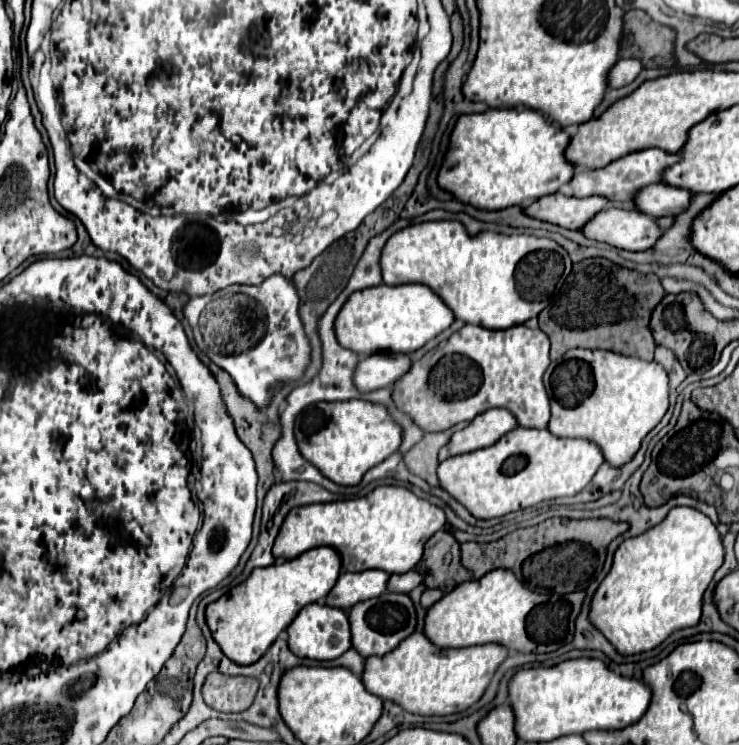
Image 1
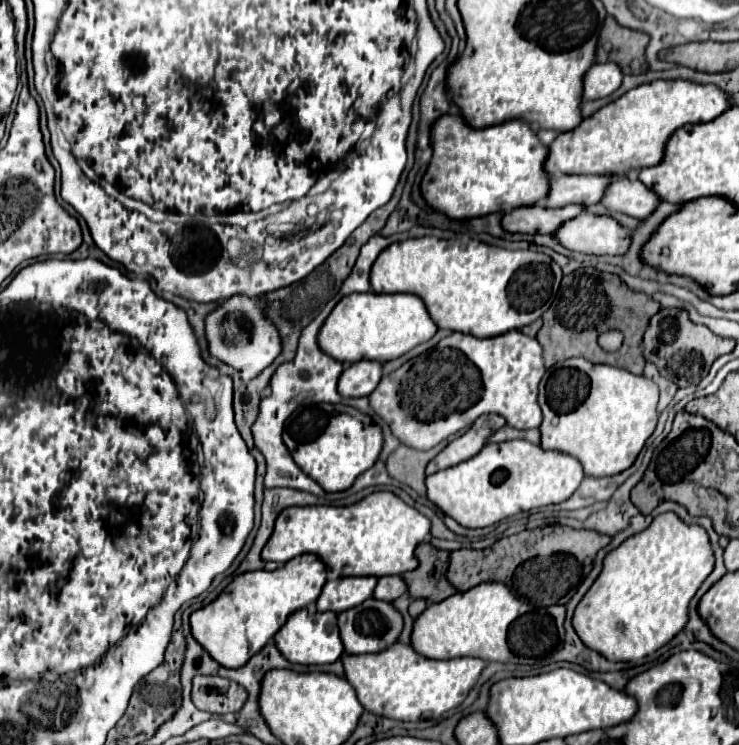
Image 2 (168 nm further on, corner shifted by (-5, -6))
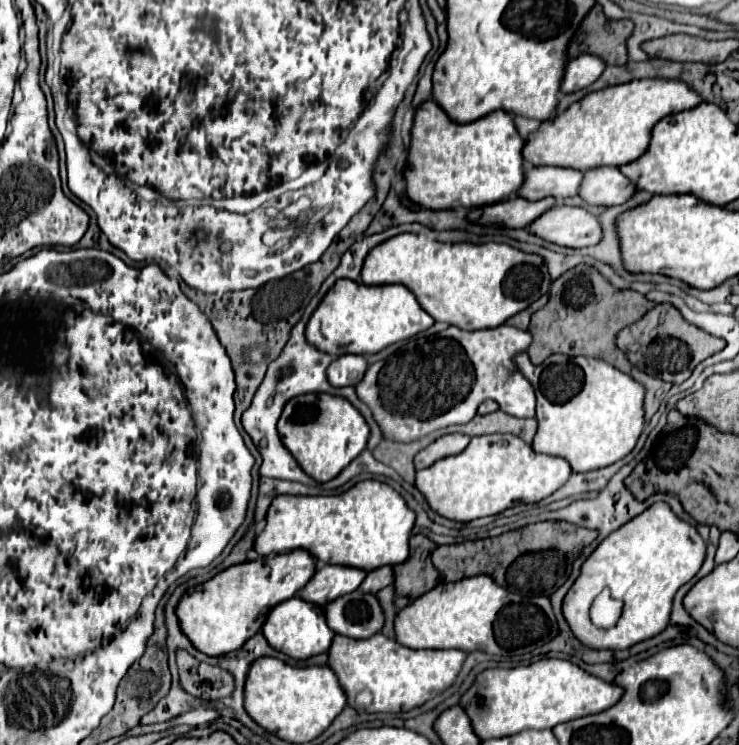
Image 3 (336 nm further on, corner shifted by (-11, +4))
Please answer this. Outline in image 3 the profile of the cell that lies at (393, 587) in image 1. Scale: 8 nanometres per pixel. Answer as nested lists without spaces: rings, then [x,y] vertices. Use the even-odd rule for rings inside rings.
[[[375,568],[375,572],[369,572],[365,576],[365,580],[361,582],[359,590],[375,594],[375,592],[379,592],[381,588],[385,588],[389,584],[393,584],[393,572],[391,572],[391,568]]]

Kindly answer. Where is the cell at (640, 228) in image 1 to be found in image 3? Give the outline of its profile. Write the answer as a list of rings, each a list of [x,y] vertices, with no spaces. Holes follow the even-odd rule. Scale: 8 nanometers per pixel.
[[[553,206],[529,226],[529,232],[567,248],[583,248],[597,244],[601,236],[599,222],[585,208]]]

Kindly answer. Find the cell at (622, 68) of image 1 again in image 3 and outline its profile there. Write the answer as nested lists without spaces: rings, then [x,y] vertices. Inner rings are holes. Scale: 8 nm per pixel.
[[[591,54],[577,56],[563,70],[561,92],[569,94],[569,92],[575,92],[579,88],[585,88],[585,86],[593,84],[601,76],[603,70],[605,70],[605,64],[597,56],[591,56]]]

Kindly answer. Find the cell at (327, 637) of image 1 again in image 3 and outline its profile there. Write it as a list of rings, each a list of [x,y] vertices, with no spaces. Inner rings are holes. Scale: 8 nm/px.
[[[297,596],[271,608],[261,630],[263,630],[263,636],[271,648],[275,648],[275,650],[279,650],[279,652],[283,652],[295,660],[305,660],[305,658],[311,658],[315,654],[327,652],[327,648],[331,646],[331,640],[335,636],[333,630],[325,622],[323,606],[305,602]]]

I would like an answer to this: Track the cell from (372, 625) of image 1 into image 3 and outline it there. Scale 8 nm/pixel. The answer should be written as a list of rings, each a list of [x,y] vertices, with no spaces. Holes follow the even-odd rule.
[[[359,590],[325,604],[327,626],[349,638],[369,638],[383,628],[383,610],[373,594]]]

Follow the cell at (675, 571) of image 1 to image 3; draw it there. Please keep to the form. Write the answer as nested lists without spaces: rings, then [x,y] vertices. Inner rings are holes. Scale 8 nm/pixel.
[[[651,504],[643,514],[611,532],[583,562],[581,574],[565,594],[561,606],[573,636],[583,646],[595,650],[627,650],[641,640],[657,636],[669,624],[675,592],[699,572],[703,558],[705,542],[697,530],[679,520],[667,504]],[[603,588],[611,590],[611,598],[625,602],[619,622],[609,630],[595,628],[589,622],[589,606]]]

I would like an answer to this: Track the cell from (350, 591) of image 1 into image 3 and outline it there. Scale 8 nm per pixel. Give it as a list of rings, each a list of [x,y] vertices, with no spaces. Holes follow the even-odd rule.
[[[325,564],[319,568],[307,586],[299,592],[299,596],[311,604],[327,604],[335,600],[337,596],[343,596],[347,592],[353,592],[363,582],[365,572],[359,572],[357,568],[343,568],[343,566],[331,566]]]

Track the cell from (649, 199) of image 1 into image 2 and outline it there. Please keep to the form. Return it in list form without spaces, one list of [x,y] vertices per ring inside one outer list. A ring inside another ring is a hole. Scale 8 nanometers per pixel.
[[[621,178],[621,182],[613,182],[613,190],[609,190],[609,196],[605,196],[605,202],[601,202],[607,210],[623,212],[633,218],[649,218],[657,206],[661,204],[661,198],[643,186],[637,178]]]

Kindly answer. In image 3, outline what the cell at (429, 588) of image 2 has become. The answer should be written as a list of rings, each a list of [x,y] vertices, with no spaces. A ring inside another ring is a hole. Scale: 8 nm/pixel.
[[[415,534],[409,540],[409,558],[403,564],[393,566],[395,574],[395,594],[407,598],[419,598],[423,592],[431,590],[439,582],[439,572],[431,564],[431,552],[435,544],[423,536]]]

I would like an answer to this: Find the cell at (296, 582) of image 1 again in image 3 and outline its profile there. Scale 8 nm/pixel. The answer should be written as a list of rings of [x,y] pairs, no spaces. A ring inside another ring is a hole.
[[[303,550],[229,566],[211,580],[189,588],[181,596],[175,608],[181,632],[199,652],[207,656],[223,656],[233,652],[243,646],[243,640],[249,640],[261,630],[267,612],[275,604],[297,596],[307,580],[311,580],[311,574],[315,574],[315,560]]]

